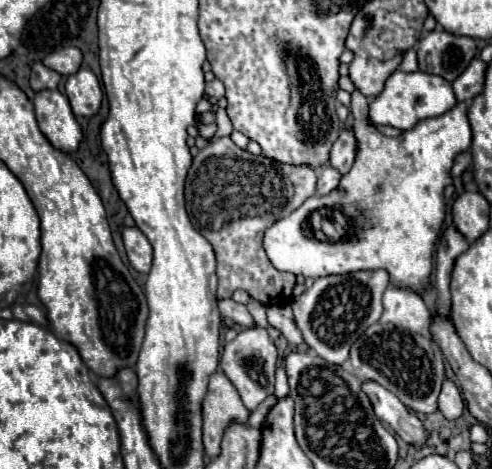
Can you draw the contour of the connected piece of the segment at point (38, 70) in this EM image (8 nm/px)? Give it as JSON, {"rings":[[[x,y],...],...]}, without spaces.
{"rings":[[[35,62],[31,68],[31,88],[41,90],[41,88],[57,88],[61,82],[61,74],[47,68],[43,62]]]}

